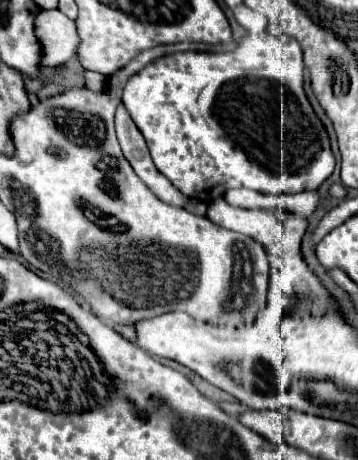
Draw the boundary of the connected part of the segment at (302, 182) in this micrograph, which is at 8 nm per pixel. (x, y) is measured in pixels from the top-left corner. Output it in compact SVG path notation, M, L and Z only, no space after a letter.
M245 35L237 49L223 53L185 51L165 55L127 81L123 105L143 133L157 169L185 197L197 197L205 203L223 197L233 187L247 187L259 193L301 193L317 189L335 167L329 135L303 89L301 47L287 35Z

